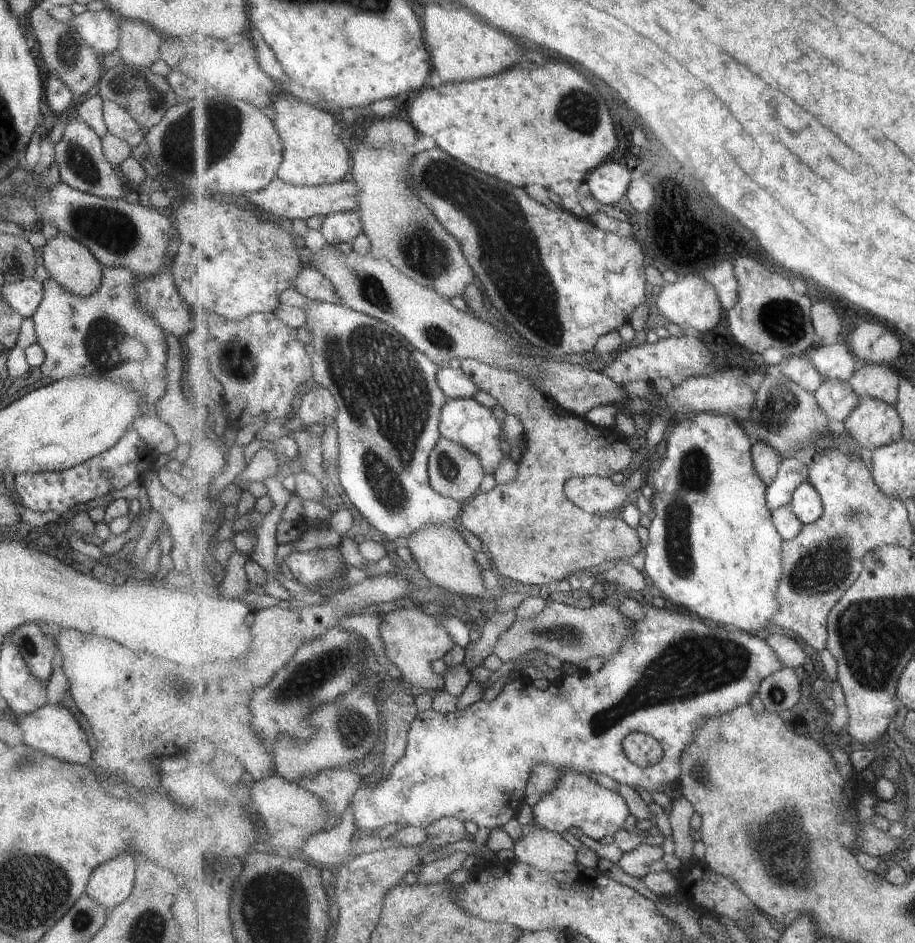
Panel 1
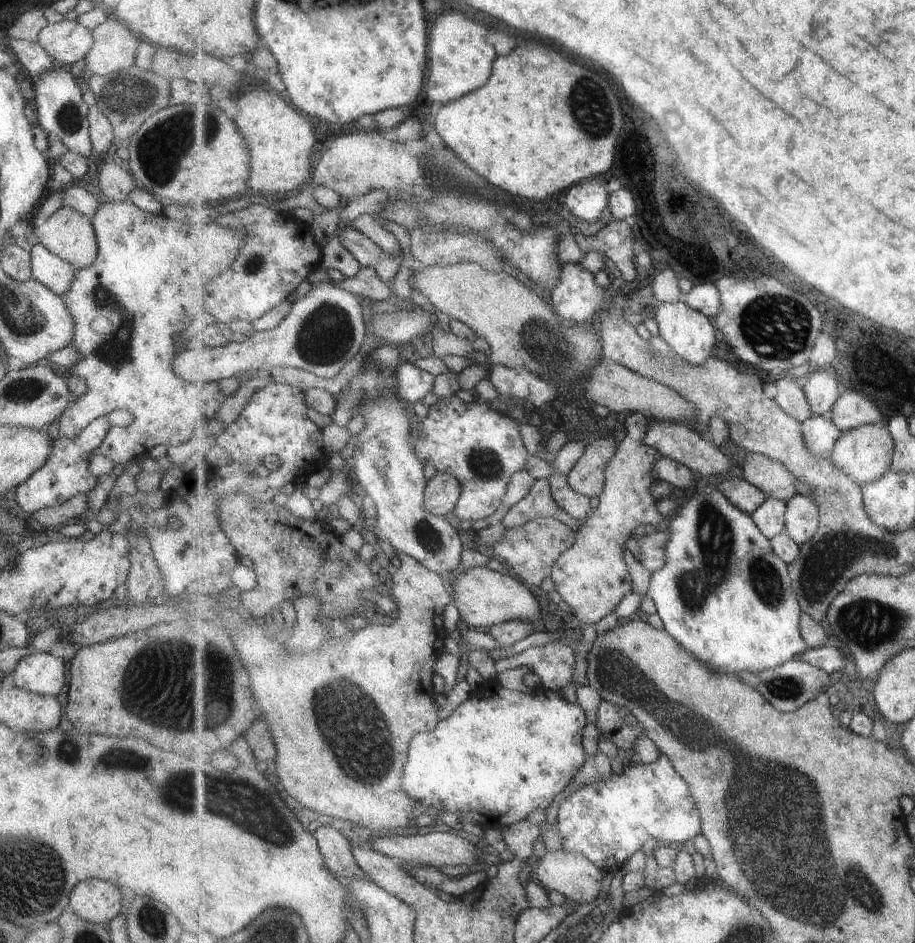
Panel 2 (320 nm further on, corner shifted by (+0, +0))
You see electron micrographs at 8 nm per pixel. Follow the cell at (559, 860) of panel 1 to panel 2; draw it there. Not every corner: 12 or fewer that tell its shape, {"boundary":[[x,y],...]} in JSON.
{"boundary":[[548,851],[539,883],[569,903],[597,900],[609,877],[583,853]]}

